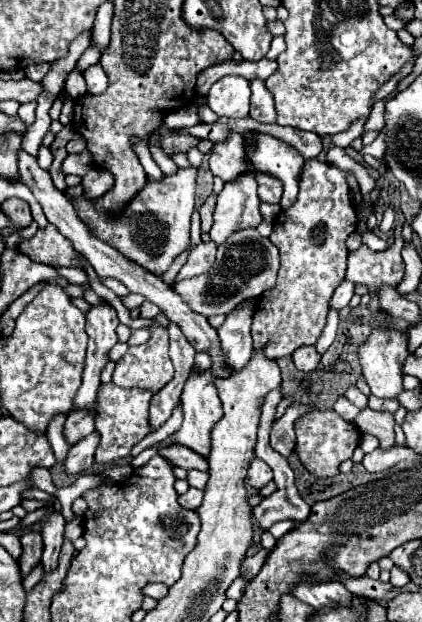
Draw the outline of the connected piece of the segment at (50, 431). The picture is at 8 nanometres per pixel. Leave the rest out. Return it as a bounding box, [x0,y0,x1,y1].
[47,413,69,462]

